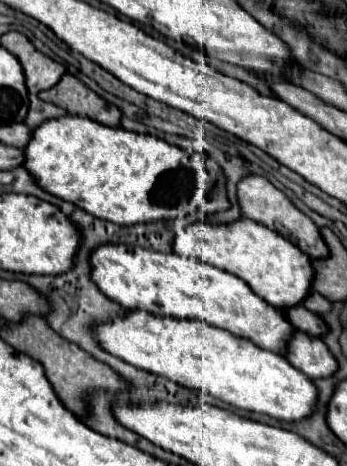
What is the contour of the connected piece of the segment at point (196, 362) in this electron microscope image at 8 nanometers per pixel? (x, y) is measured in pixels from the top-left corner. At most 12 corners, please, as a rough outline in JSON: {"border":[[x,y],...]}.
{"border":[[133,310],[97,326],[125,362],[299,422],[319,390],[271,350]]}

